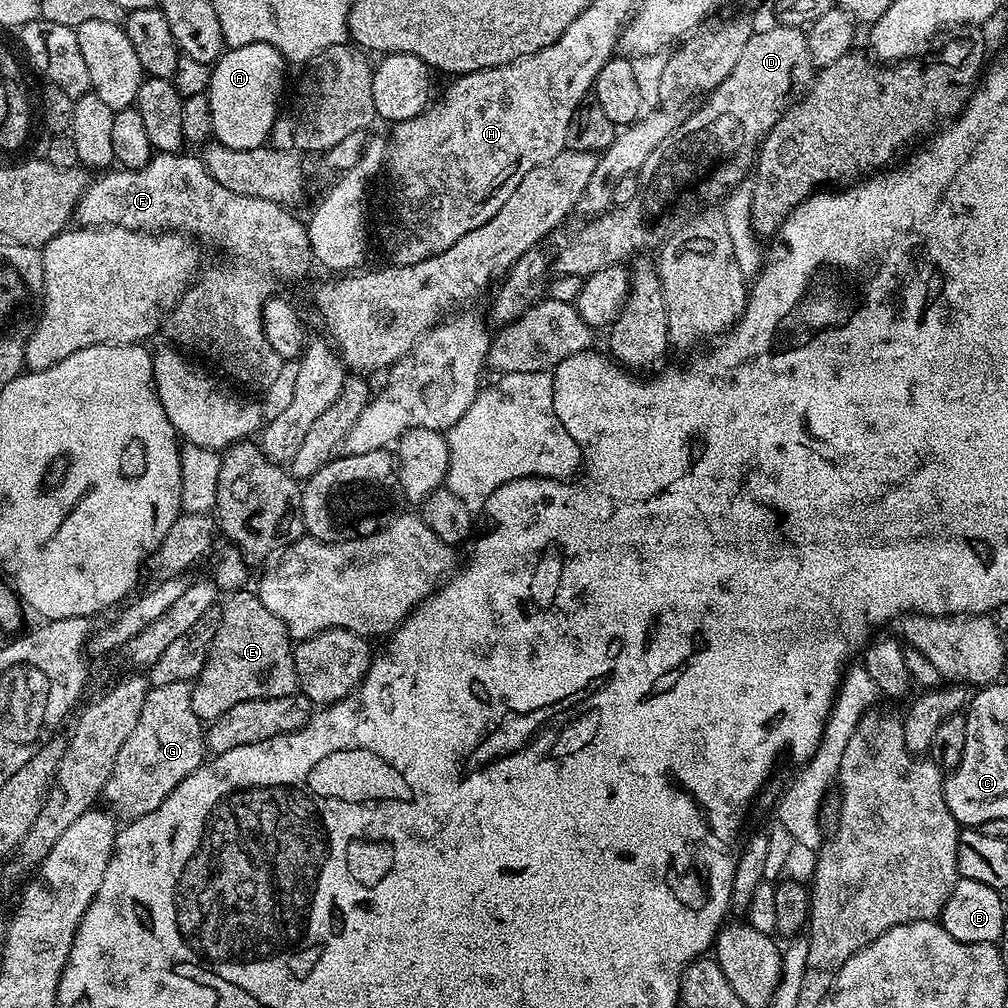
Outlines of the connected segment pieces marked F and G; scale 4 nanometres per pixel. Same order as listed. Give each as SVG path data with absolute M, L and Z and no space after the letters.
M183 151L156 152L151 162L142 168L120 168L97 175L100 177L97 180L95 177L89 183L80 195L80 201L76 203L75 223L94 228L129 228L135 232L153 234L175 230L201 241L209 240L216 248L225 248L232 255L232 268L228 264L205 267L192 281L183 298L173 307L166 324L167 327L172 327L177 340L175 343L181 349L189 353L197 352L192 354L197 357L205 356L206 359L221 364L240 384L249 384L257 390L266 389L270 382L274 382L278 370L282 370L284 361L276 353L274 346L266 342L262 326L264 303L277 291L276 284L282 283L283 280L298 279L307 270L308 263L313 263L314 257L305 221L291 216L288 213L291 211L285 205L266 202L266 198L250 198L234 194L234 190L226 190L222 182L216 182L208 173L199 155L184 155Z
M173 682L170 686L149 687L142 715L130 730L130 738L122 742L122 750L118 750L114 770L102 793L103 803L108 803L105 805L124 822L150 814L205 759L206 728L194 714L192 684Z

